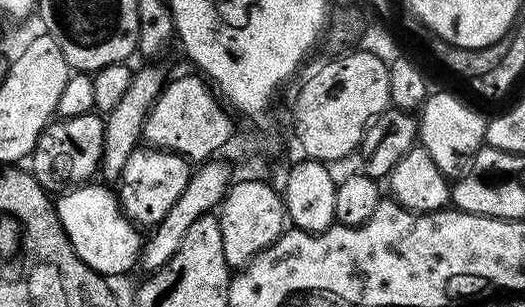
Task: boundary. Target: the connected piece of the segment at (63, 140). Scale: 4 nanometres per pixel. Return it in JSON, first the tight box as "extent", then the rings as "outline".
{"extent":[29,112,104,192],"outline":[[[95,112],[60,117],[58,120],[52,120],[47,123],[46,128],[39,133],[35,150],[31,153],[29,159],[31,175],[43,184],[44,190],[48,192],[63,192],[72,184],[90,183],[94,179],[91,177],[100,173],[103,161],[103,123],[104,119]]]}

